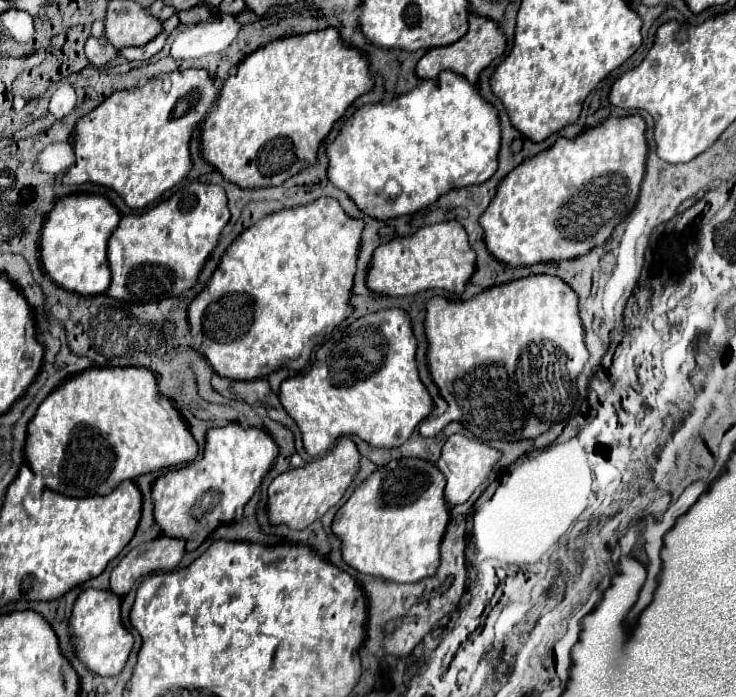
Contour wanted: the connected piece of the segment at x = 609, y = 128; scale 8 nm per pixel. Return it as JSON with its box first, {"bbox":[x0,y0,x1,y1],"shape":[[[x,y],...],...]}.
{"bbox":[481,114,645,268],"shape":[[[637,114],[607,118],[571,140],[559,138],[545,152],[535,154],[533,158],[521,162],[521,166],[513,168],[501,180],[501,186],[497,186],[493,202],[481,216],[487,250],[493,254],[493,258],[507,264],[509,268],[531,266],[537,262],[573,260],[587,254],[593,246],[603,244],[611,236],[613,228],[633,210],[645,174],[645,162],[645,122]]]}

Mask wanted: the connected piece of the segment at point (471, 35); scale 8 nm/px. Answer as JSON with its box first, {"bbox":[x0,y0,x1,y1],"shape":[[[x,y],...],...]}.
{"bbox":[415,14,507,84],"shape":[[[471,14],[469,16],[469,30],[467,30],[467,34],[461,40],[449,44],[449,46],[439,46],[439,48],[427,50],[427,54],[417,62],[415,74],[421,80],[425,80],[425,78],[435,78],[443,70],[451,70],[451,72],[467,78],[471,84],[475,84],[477,78],[479,78],[479,72],[483,68],[487,68],[505,50],[505,44],[507,44],[507,40],[505,40],[505,36],[501,34],[501,30],[497,28],[497,24],[493,20],[481,18],[477,14]]]}

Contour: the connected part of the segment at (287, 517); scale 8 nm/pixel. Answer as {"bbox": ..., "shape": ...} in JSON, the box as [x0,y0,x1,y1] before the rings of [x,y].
{"bbox":[267,436,361,530],"shape":[[[345,436],[323,458],[307,462],[303,468],[289,468],[287,472],[279,474],[269,484],[267,510],[271,526],[285,524],[291,530],[303,530],[319,520],[331,506],[335,506],[343,498],[351,480],[359,472],[359,460],[361,454],[357,452],[355,442]]]}

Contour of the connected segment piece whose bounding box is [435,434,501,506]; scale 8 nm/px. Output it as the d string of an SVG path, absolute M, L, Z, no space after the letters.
M453 434L447 438L447 442L443 444L441 450L441 458L435 462L437 468L445 474L447 478L447 486L445 486L445 500L449 506L457 506L469 500L469 496L475 492L475 488L487 480L487 476L491 474L493 466L497 464L497 460L501 458L501 452L495 448L485 446L479 440L469 440L463 434Z

